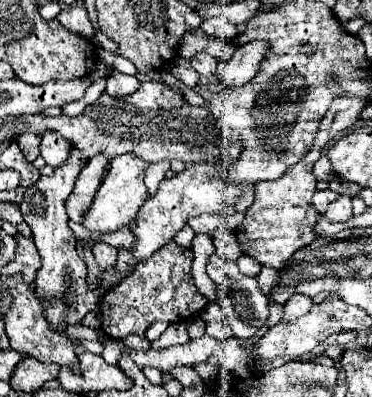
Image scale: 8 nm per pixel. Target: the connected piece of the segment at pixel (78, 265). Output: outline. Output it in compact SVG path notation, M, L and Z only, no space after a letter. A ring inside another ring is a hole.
M71 147L69 159L63 165L55 167L53 175L41 177L33 187L29 187L25 191L23 203L19 205L25 223L31 227L35 235L35 245L43 259L43 265L37 271L37 279L35 279L35 293L45 301L43 309L47 321L59 331L65 331L67 323L79 323L89 311L98 312L99 299L103 295L103 291L93 291L87 285L87 265L77 255L77 251L63 251L63 247L67 247L67 241L71 243L71 235L73 235L73 231L67 227L69 219L65 213L65 199L73 191L75 179L85 167L85 163L87 163L85 153L79 151L77 147Z

